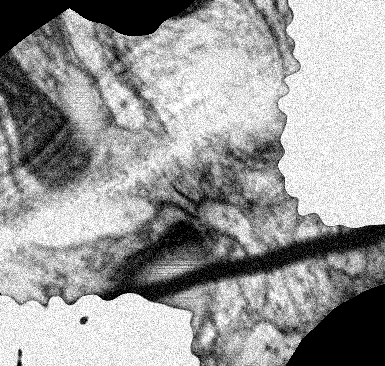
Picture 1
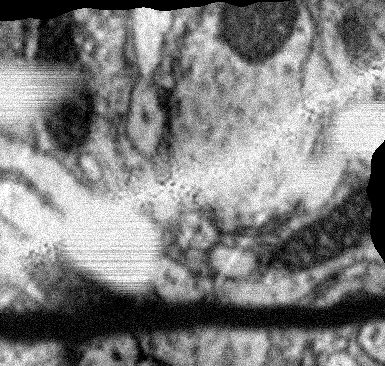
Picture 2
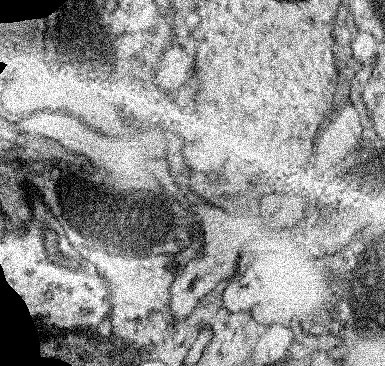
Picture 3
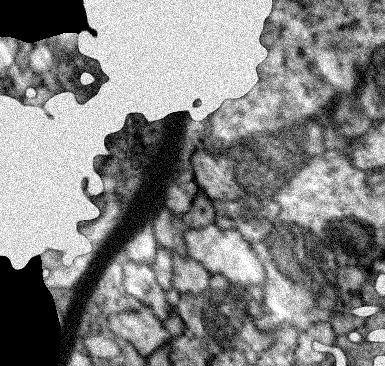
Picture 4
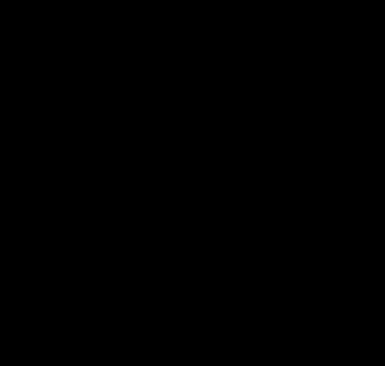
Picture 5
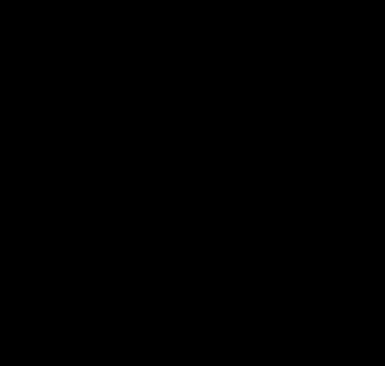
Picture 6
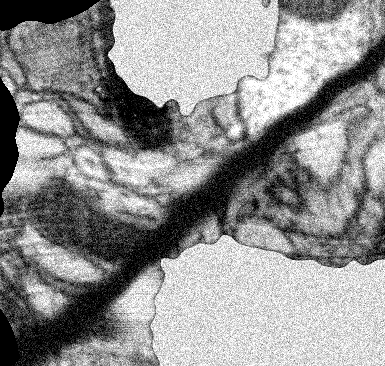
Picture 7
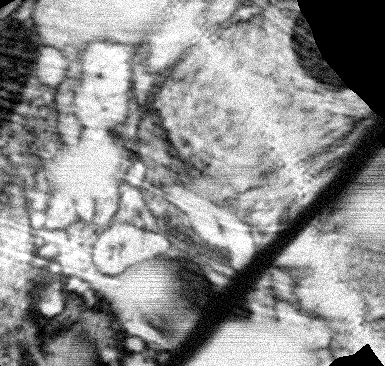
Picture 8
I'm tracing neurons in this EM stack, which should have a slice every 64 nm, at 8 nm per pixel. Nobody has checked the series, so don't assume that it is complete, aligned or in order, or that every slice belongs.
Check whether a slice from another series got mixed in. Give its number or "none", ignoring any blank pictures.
4

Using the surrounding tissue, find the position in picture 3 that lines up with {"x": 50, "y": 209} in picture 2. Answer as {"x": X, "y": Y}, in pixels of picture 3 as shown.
{"x": 96, "y": 134}

